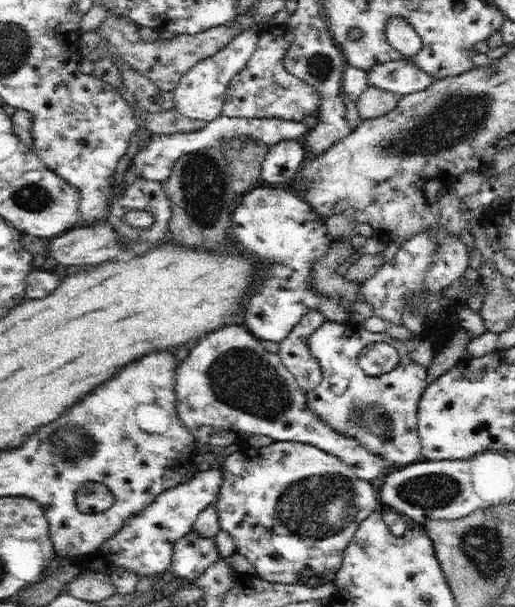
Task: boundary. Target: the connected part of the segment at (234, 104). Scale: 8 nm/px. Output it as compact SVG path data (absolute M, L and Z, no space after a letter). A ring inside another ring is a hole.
M272 26L259 35L256 51L243 70L232 77L225 91L221 115L248 119L287 119L300 121L315 118L321 100L319 91L292 75L284 67L284 55L294 39L289 27Z

